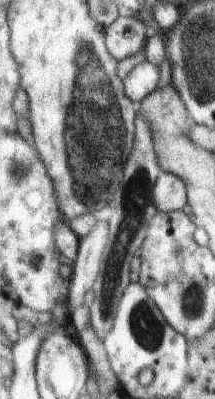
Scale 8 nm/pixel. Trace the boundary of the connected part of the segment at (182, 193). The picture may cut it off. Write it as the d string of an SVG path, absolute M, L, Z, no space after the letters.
M165 171L156 182L154 202L164 212L184 210L188 206L188 183L180 176Z

